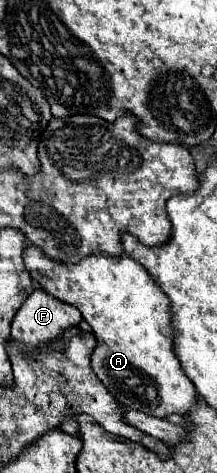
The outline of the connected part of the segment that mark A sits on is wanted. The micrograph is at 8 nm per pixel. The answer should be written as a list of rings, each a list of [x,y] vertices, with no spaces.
[[[27,244],[25,266],[39,288],[73,304],[93,328],[97,346],[91,356],[91,368],[117,402],[157,418],[183,414],[191,408],[197,392],[173,354],[169,298],[139,262],[125,254],[103,256],[93,252],[79,264],[59,264],[41,248]]]

